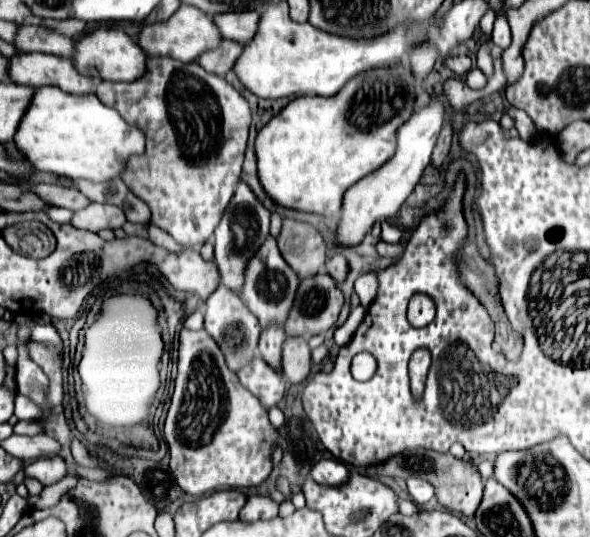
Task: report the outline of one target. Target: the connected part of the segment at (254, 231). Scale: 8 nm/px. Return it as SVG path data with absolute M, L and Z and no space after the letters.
M242 179L238 181L238 187L234 191L234 197L230 199L220 225L214 231L214 257L220 269L220 277L222 277L222 285L232 287L236 293L240 293L242 281L244 281L244 267L246 267L246 259L250 259L256 249L264 243L266 235L268 235L268 225L270 225L270 211L256 199L256 195L252 193L252 189L248 187L248 183L244 183Z

